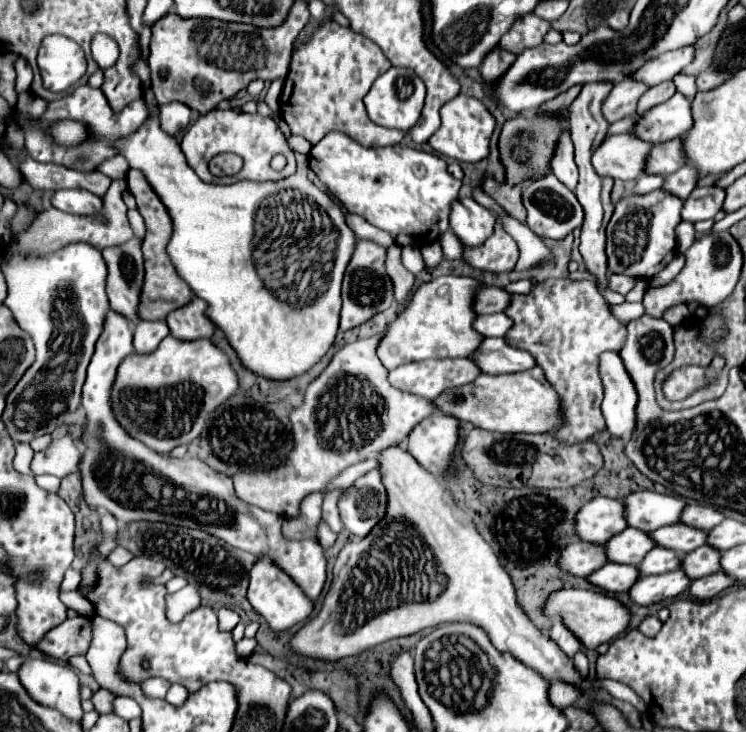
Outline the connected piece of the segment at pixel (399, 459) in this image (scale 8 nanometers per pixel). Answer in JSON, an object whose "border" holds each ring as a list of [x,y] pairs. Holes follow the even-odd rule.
{"border":[[[398,444],[378,454],[378,470],[382,474],[382,484],[386,484],[386,516],[380,520],[380,524],[376,524],[370,536],[348,542],[340,550],[334,562],[332,586],[324,596],[324,606],[318,616],[304,624],[304,628],[292,638],[292,648],[298,654],[332,662],[336,658],[360,654],[378,642],[410,636],[444,622],[472,622],[488,632],[498,650],[514,654],[520,662],[540,672],[546,680],[564,680],[582,686],[582,678],[572,660],[564,656],[564,652],[558,650],[558,646],[546,638],[518,606],[510,576],[500,566],[492,548],[478,534],[476,526],[458,518],[454,502],[444,502],[448,494],[444,484],[434,474],[424,470],[414,456],[410,456],[410,452]],[[436,584],[444,584],[444,588],[440,592],[432,592],[430,588]]]}

